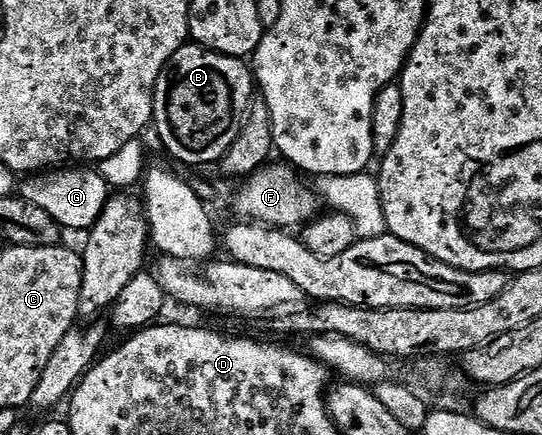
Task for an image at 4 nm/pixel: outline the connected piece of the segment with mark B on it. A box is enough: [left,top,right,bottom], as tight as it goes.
[153,42,256,165]

